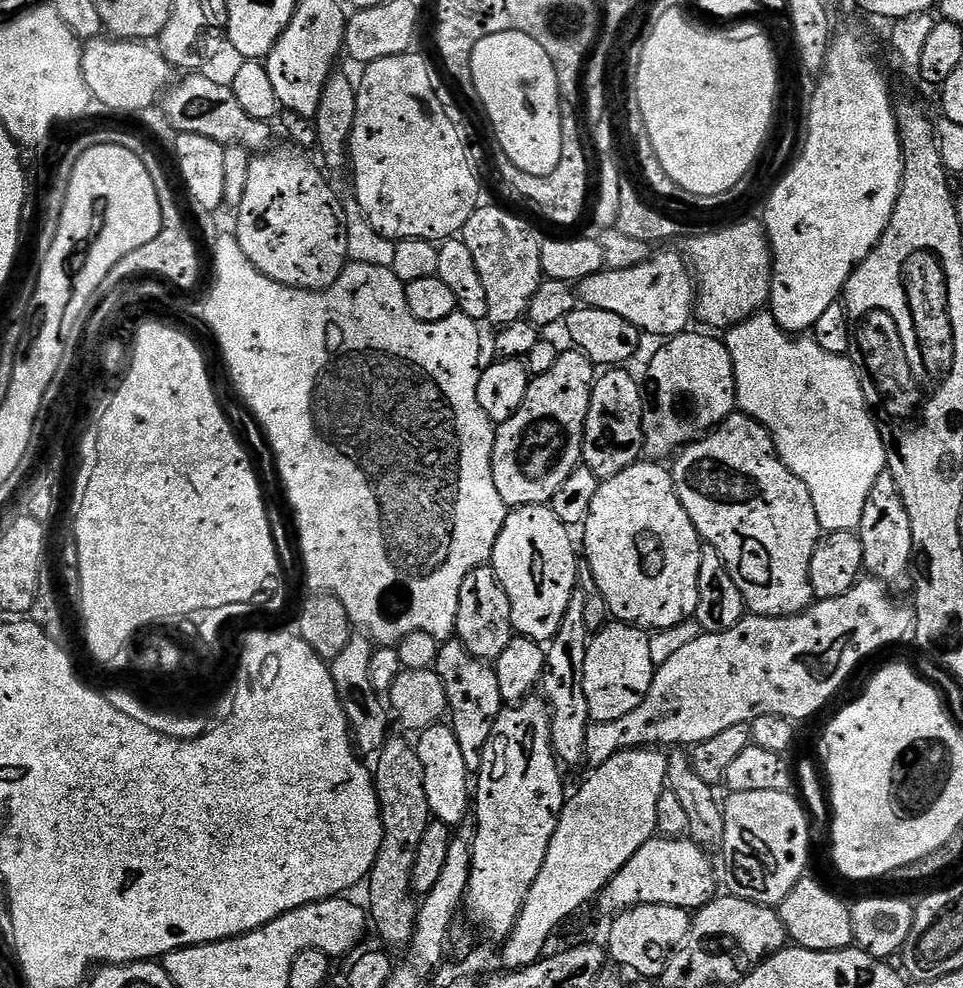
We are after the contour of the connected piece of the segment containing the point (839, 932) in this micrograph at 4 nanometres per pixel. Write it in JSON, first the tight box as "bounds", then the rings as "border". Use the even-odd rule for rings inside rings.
{"bounds":[778,880,854,952],"border":[[[799,880],[778,905],[782,922],[788,931],[788,939],[795,947],[819,952],[837,952],[853,947],[854,922],[849,901],[839,900],[828,888],[823,888],[816,880]]]}

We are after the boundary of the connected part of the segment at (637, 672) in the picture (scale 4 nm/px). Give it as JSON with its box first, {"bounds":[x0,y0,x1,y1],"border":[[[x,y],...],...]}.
{"bounds":[582,622,657,723],"border":[[[609,622],[589,639],[582,690],[586,690],[588,714],[595,723],[626,718],[630,710],[642,706],[642,698],[646,698],[657,669],[650,658],[648,637],[649,633],[635,624]]]}

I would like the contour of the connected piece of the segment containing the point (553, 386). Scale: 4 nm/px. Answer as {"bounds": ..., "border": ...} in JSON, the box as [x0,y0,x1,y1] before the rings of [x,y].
{"bounds":[492,351,597,509],"border":[[[561,351],[558,362],[554,362],[551,370],[546,370],[546,374],[541,376],[531,377],[526,398],[522,398],[522,406],[518,406],[518,410],[505,424],[496,428],[492,477],[494,486],[498,486],[498,494],[502,494],[502,502],[507,504],[509,509],[535,504],[551,505],[554,494],[558,494],[558,486],[562,486],[562,482],[566,482],[566,478],[570,478],[570,474],[574,474],[574,470],[581,467],[584,459],[584,423],[590,410],[590,394],[597,375],[597,369],[583,352]]]}

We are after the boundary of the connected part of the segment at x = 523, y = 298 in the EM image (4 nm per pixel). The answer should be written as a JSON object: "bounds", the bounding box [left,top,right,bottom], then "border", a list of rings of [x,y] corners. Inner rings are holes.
{"bounds":[462,204,545,326],"border":[[[486,204],[478,206],[474,214],[470,214],[462,239],[470,249],[474,266],[478,266],[478,274],[482,278],[482,287],[486,290],[487,323],[503,326],[527,317],[528,307],[532,304],[540,281],[545,279],[540,257],[542,236],[522,217]]]}

